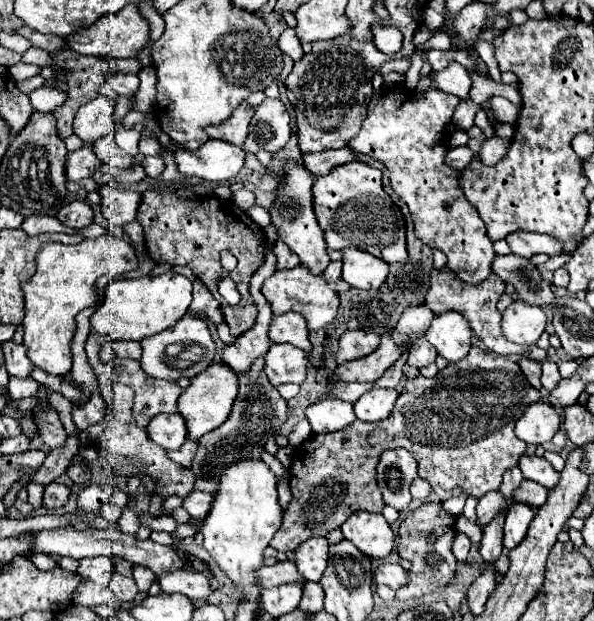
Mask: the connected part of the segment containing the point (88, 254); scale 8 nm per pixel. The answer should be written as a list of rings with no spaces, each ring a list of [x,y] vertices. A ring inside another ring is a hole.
[[[105,233],[97,239],[83,239],[75,245],[65,243],[49,243],[43,245],[37,257],[37,271],[23,285],[25,293],[25,337],[23,345],[29,349],[29,359],[35,367],[67,377],[71,371],[71,339],[75,333],[75,315],[97,303],[95,281],[101,275],[121,277],[129,271],[137,269],[135,247],[129,241],[117,239],[111,233]]]

